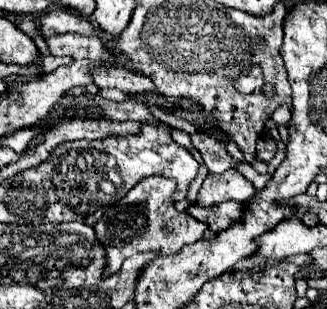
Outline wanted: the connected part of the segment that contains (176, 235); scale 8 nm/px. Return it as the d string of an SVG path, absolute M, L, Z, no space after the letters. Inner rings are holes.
M146 176L140 180L118 204L106 210L106 216L94 224L98 240L106 244L106 256L108 256L108 268L106 272L114 274L120 270L120 250L124 256L136 254L136 252L156 252L164 256L172 256L178 252L178 248L186 244L192 244L202 238L204 230L208 228L204 222L196 220L188 212L180 212L174 208L172 194L176 190L176 182L166 176Z

